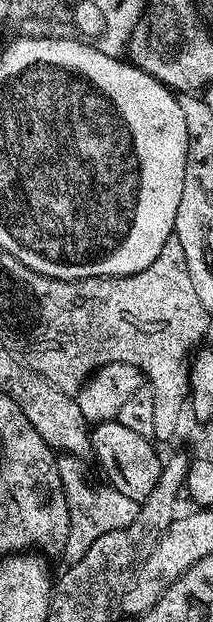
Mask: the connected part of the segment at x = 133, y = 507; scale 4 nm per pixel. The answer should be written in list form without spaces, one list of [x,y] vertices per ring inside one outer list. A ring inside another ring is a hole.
[[[61,453],[56,456],[57,472],[63,493],[67,497],[67,509],[69,510],[69,536],[65,541],[63,559],[66,564],[79,561],[83,553],[103,533],[111,533],[115,529],[123,529],[131,525],[137,516],[138,500],[126,497],[119,493],[119,489],[106,485],[104,482],[92,483],[89,475],[85,472],[85,467],[80,463],[78,456],[73,453]]]

